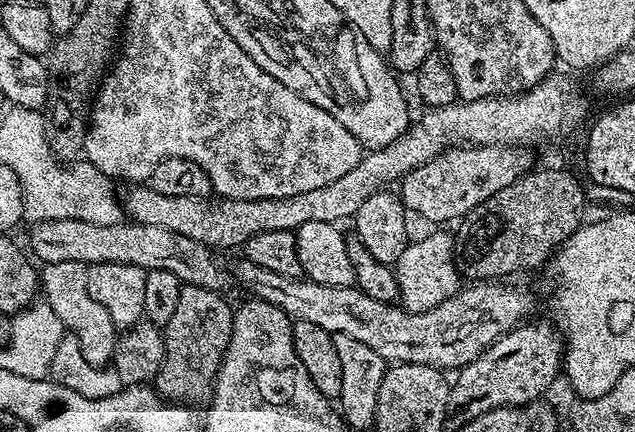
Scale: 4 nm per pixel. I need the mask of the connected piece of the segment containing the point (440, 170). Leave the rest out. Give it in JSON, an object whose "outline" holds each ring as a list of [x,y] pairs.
{"outline":[[[515,144],[453,145],[402,178],[398,185],[400,200],[409,214],[417,213],[428,221],[463,219],[474,207],[486,203],[490,195],[498,195],[502,187],[510,187],[510,183],[533,168],[534,162],[527,151]]]}

